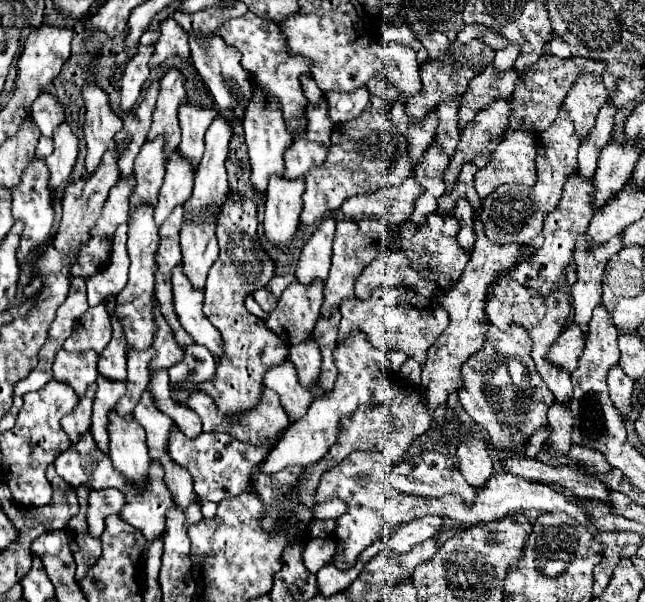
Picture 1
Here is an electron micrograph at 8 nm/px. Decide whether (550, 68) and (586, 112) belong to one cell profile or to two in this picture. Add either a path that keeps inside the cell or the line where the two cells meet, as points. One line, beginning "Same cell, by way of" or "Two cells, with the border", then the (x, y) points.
Two cells, with the border (561, 109), (566, 99), (566, 94), (568, 94), (570, 88), (574, 87), (574, 84), (577, 83), (581, 75), (585, 73), (603, 75)

